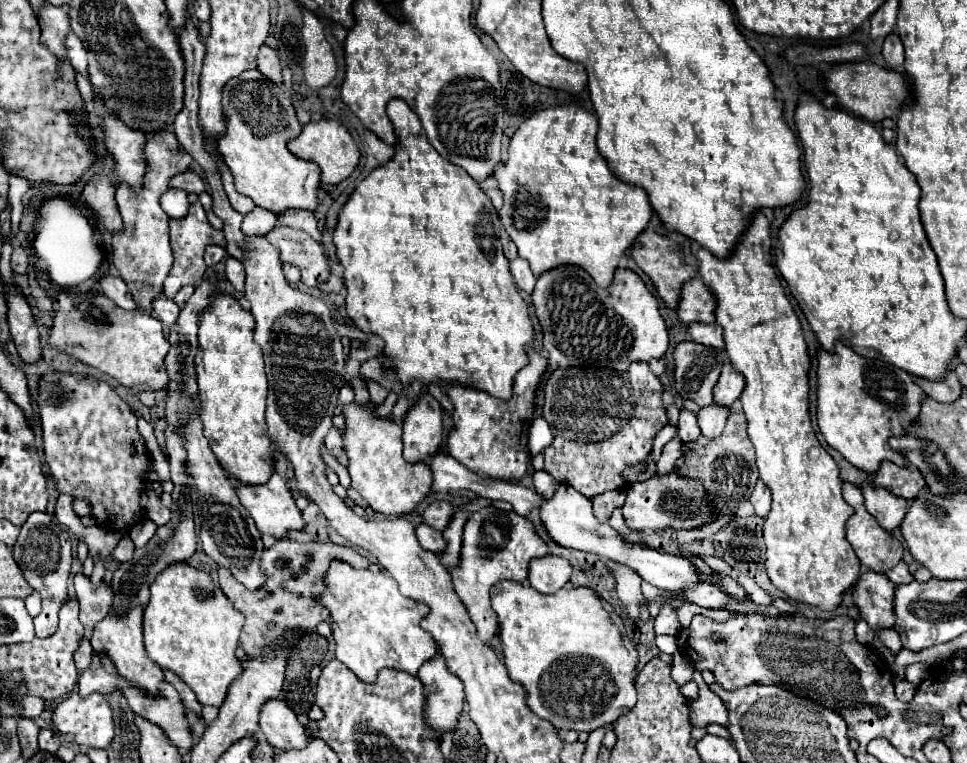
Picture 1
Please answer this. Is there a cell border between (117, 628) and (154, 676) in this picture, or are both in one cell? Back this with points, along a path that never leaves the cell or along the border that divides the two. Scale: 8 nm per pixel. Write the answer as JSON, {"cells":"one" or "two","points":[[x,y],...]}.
{"cells":"one","points":[[138,676]]}

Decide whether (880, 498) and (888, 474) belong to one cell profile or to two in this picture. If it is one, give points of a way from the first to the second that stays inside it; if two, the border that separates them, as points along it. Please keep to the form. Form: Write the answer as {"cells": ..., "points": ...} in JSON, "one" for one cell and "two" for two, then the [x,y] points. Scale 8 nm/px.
{"cells":"two","points":[[873,475],[874,482],[877,485],[880,485],[881,487],[888,489],[895,497],[902,497],[903,499],[906,499],[909,503]]}

